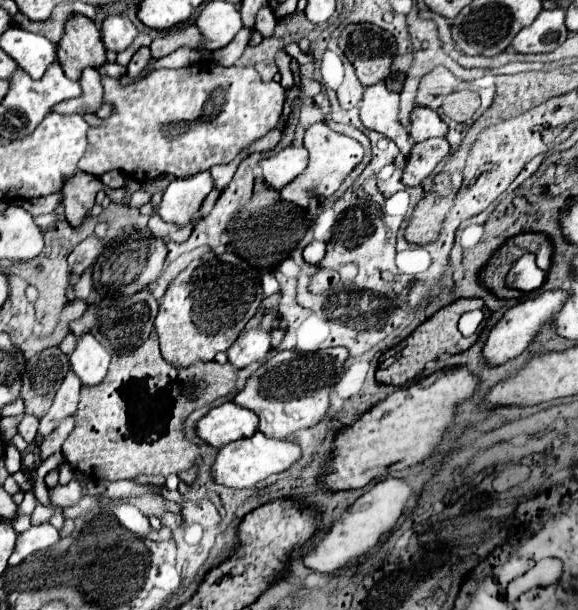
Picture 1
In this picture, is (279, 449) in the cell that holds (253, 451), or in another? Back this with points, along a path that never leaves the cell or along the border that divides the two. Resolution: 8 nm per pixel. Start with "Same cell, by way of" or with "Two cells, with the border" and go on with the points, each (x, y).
Same cell, by way of (266, 454)

